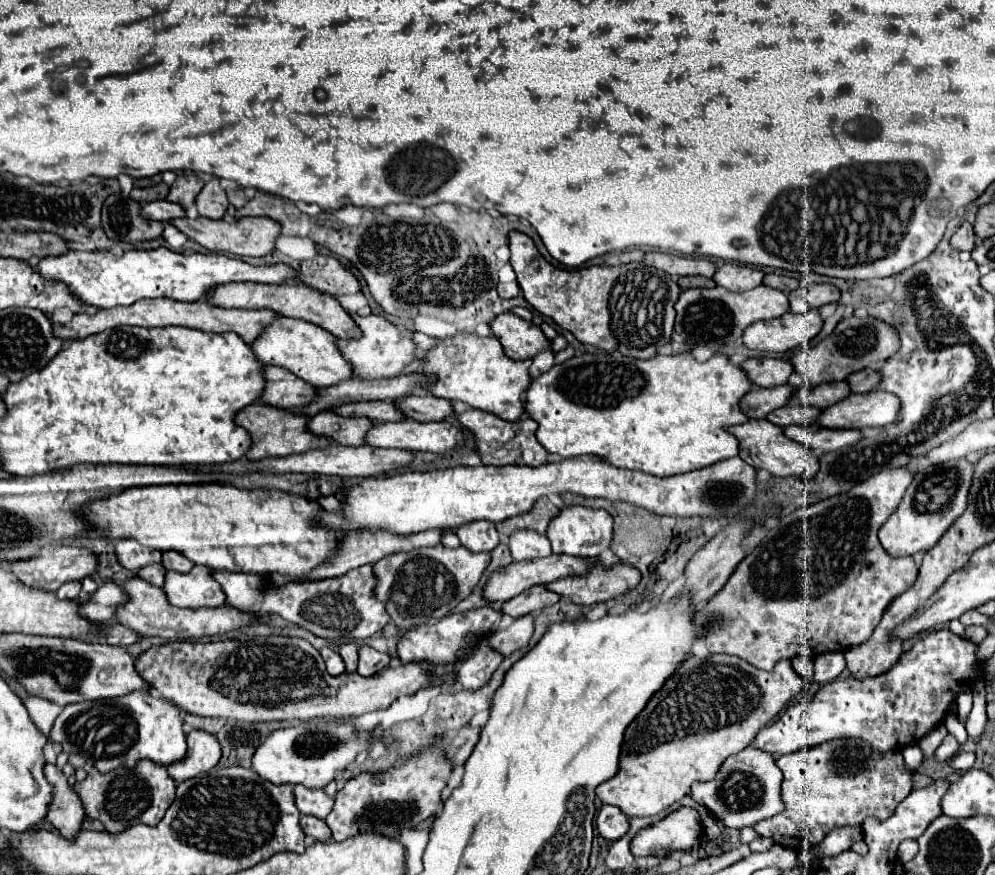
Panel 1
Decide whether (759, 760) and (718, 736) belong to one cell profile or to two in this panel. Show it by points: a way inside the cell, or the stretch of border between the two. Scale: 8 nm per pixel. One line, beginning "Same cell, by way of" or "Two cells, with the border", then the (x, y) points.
Two cells, with the border (689, 795), (690, 788), (694, 782), (711, 780), (730, 756), (741, 752), (744, 748), (751, 745)

